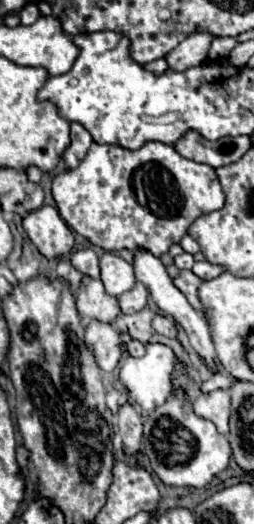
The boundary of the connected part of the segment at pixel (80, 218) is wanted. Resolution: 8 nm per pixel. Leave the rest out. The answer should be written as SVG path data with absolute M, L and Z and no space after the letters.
M94 142L78 168L54 176L52 196L66 224L72 226L72 230L76 230L80 236L88 238L92 244L108 252L140 248L154 256L162 256L170 250L172 244L180 244L196 218L220 210L226 202L214 168L186 160L176 152L174 146L162 142L148 142L140 150L124 150L120 146Z

